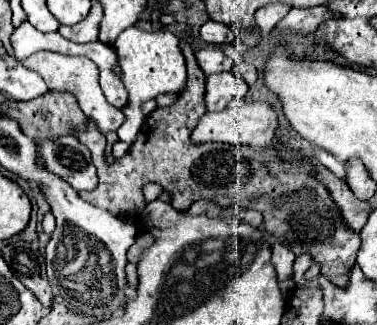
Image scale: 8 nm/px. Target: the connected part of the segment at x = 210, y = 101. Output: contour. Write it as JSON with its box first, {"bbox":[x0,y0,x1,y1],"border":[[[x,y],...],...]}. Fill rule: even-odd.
{"bbox":[205,72,249,112],"border":[[[231,72],[207,76],[207,82],[205,82],[205,108],[207,108],[207,112],[223,110],[231,100],[245,98],[247,88],[249,86],[245,84],[245,80],[237,78]]]}

